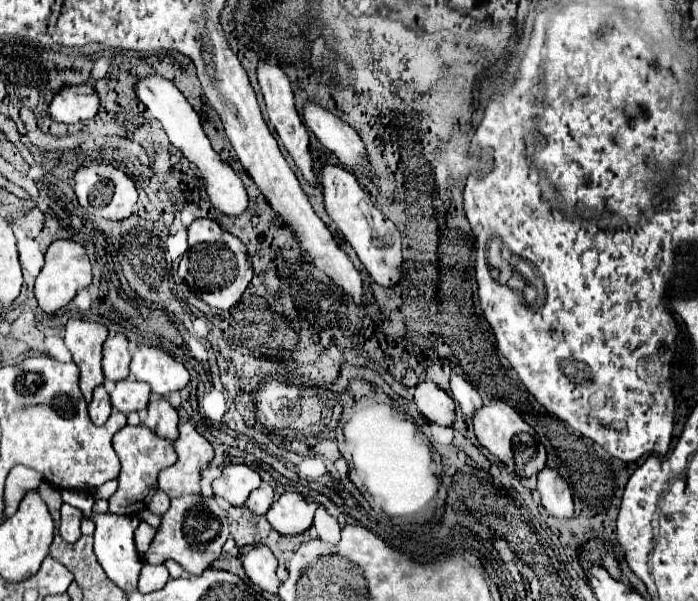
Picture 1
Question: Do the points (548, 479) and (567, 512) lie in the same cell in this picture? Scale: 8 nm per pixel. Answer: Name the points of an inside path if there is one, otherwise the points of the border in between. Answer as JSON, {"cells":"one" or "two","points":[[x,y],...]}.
{"cells":"one","points":[[559,507]]}

